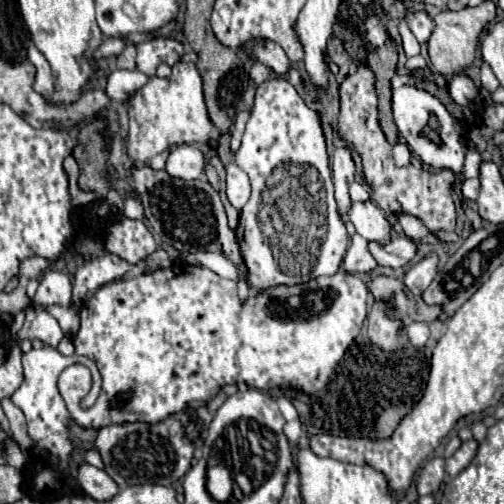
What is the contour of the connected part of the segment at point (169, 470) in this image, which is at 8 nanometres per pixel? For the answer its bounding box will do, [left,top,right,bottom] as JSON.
[95,408,211,488]

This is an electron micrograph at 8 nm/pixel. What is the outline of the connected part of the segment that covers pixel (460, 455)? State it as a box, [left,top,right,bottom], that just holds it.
[445,440,479,476]

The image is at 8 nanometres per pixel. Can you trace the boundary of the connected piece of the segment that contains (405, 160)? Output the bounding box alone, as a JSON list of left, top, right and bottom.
[393,142,411,166]

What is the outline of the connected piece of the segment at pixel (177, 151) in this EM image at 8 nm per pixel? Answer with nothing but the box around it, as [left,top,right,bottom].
[165,146,205,180]

